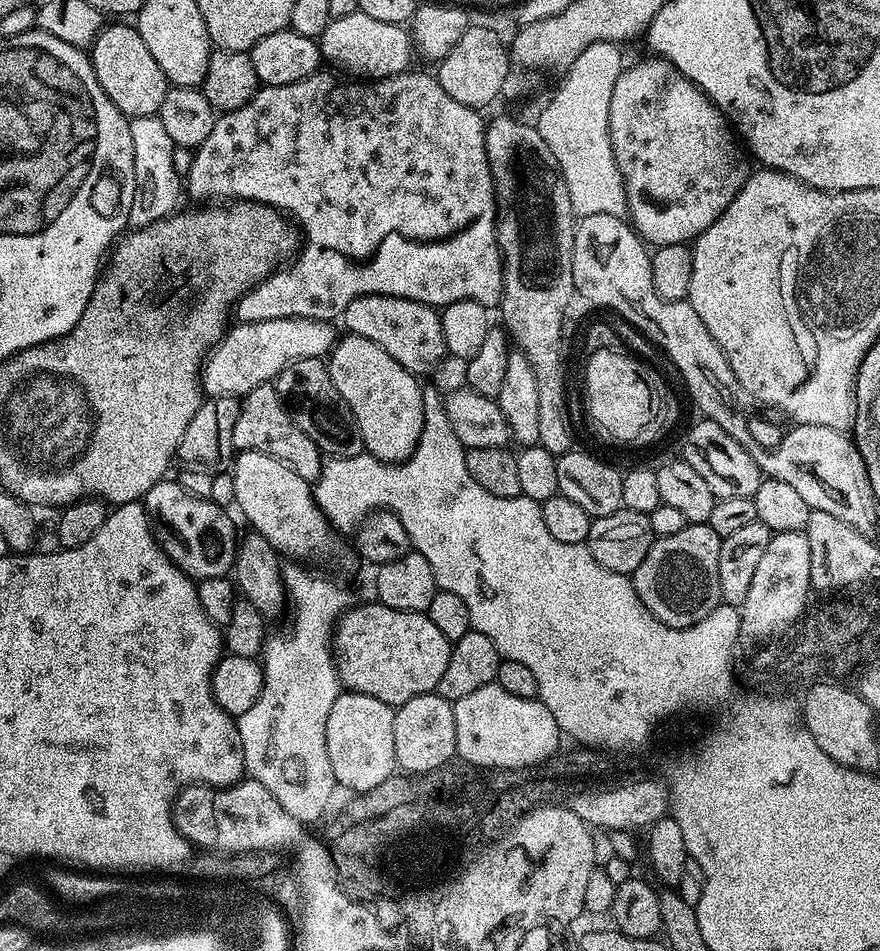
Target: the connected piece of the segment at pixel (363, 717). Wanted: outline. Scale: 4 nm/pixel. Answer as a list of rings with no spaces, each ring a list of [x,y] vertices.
[[[344,690],[338,698],[334,698],[330,718],[326,718],[326,754],[330,754],[330,770],[334,770],[334,778],[341,789],[349,788],[352,794],[359,794],[391,781],[398,768],[394,754],[395,717],[393,705],[378,702],[378,698],[370,698],[370,694]]]

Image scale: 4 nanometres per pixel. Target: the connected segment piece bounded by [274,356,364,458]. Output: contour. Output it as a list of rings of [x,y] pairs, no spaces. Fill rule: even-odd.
[[[319,356],[302,358],[287,364],[274,381],[276,393],[290,418],[328,458],[354,458],[364,452],[364,439],[350,406],[338,394],[328,373],[328,365]]]

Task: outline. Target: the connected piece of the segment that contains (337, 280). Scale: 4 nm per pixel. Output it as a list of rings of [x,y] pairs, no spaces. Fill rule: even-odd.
[[[409,70],[385,80],[352,82],[335,80],[332,76],[317,74],[293,84],[273,88],[261,87],[246,104],[233,112],[221,112],[214,126],[200,147],[195,149],[192,165],[186,173],[186,192],[196,200],[255,200],[257,204],[271,204],[300,219],[299,231],[302,243],[291,261],[298,268],[298,276],[304,280],[275,280],[272,275],[248,289],[234,304],[237,321],[249,324],[255,320],[274,318],[310,318],[332,322],[343,317],[346,306],[359,296],[401,296],[423,304],[443,306],[459,300],[473,300],[485,306],[496,306],[500,302],[500,290],[504,285],[500,247],[496,245],[496,196],[492,191],[492,175],[486,158],[484,129],[486,120],[477,109],[454,102],[446,90],[437,82],[435,75]]]

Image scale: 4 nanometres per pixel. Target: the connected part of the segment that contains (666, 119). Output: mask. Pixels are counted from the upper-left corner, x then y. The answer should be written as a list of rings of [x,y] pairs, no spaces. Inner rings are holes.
[[[651,59],[633,68],[625,67],[614,82],[608,133],[616,165],[624,179],[632,227],[649,245],[682,244],[695,241],[722,215],[726,206],[730,206],[740,187],[747,182],[750,167],[744,161],[743,149],[732,141],[733,133],[716,105],[669,60]]]

